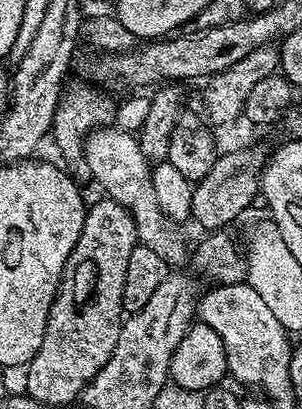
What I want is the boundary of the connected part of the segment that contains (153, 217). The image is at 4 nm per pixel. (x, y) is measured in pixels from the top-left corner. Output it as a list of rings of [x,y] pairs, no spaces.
[[[116,126],[97,127],[88,134],[83,143],[83,150],[86,152],[86,160],[92,168],[93,181],[104,193],[108,188],[111,188],[111,191],[106,195],[109,196],[115,192],[112,199],[116,198],[116,196],[123,196],[123,200],[127,200],[127,196],[131,196],[131,200],[135,200],[135,204],[143,204],[143,208],[135,208],[134,211],[139,212],[139,216],[143,216],[143,220],[136,222],[136,224],[143,224],[143,228],[136,227],[138,243],[142,244],[147,240],[144,245],[150,250],[167,252],[167,256],[171,256],[171,252],[175,252],[175,248],[171,248],[171,237],[173,236],[167,236],[167,232],[163,232],[163,215],[165,215],[165,212],[155,212],[155,208],[151,208],[151,204],[155,204],[160,197],[156,195],[157,190],[151,185],[151,172],[149,170],[151,168],[149,167],[148,160],[142,156],[138,139],[136,139],[132,133],[130,136],[129,133],[122,132],[121,129],[115,127]]]

